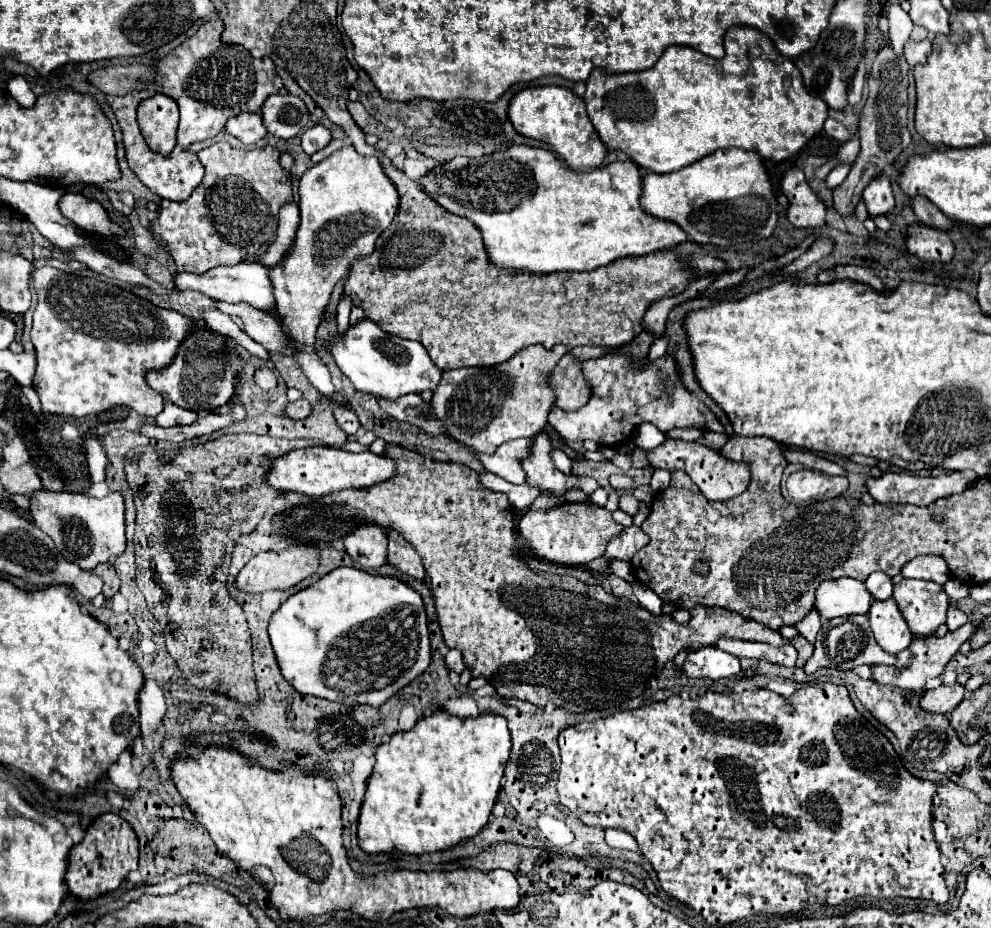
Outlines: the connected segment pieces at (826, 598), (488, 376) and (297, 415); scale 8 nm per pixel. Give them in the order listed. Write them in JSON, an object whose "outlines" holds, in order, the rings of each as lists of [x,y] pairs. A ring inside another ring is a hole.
{"outlines":[[[[851,578],[825,580],[815,590],[815,610],[823,620],[831,620],[835,616],[851,616],[851,614],[867,614],[873,598],[867,592],[865,584]]],[[[535,344],[519,350],[511,360],[491,368],[461,368],[443,372],[439,388],[431,398],[433,414],[447,428],[447,434],[453,440],[473,448],[475,452],[491,454],[507,440],[535,436],[535,432],[545,428],[547,412],[555,402],[555,394],[547,386],[547,378],[563,354],[570,353],[584,361],[609,353],[617,354],[619,348],[557,345],[547,350],[541,344]]],[[[301,398],[301,400],[297,400],[297,402],[287,402],[285,414],[287,414],[291,420],[303,420],[303,418],[307,418],[307,416],[311,414],[311,404],[309,404],[305,398]]]]}

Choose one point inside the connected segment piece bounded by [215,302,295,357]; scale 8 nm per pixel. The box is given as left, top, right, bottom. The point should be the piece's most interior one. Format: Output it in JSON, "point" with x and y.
{"point":[261,326]}

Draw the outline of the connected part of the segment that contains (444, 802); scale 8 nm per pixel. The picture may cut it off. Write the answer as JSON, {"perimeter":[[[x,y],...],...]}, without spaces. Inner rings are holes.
{"perimeter":[[[441,710],[421,718],[413,730],[397,732],[391,742],[377,748],[377,762],[367,784],[359,814],[359,848],[367,854],[433,854],[451,850],[463,840],[473,838],[491,816],[497,794],[501,790],[503,768],[511,752],[511,736],[507,720],[497,714],[481,714],[479,718],[457,718]]]}

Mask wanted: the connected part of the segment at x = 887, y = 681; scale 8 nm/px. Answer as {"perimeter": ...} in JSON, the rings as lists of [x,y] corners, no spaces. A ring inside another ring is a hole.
{"perimeter":[[[967,622],[965,626],[961,626],[959,630],[955,632],[949,632],[945,634],[943,638],[937,638],[937,636],[917,636],[913,638],[911,646],[903,652],[897,654],[897,662],[893,666],[883,666],[883,664],[873,664],[871,666],[871,680],[883,684],[883,686],[895,686],[895,688],[901,688],[901,690],[923,690],[925,688],[925,680],[927,678],[937,678],[943,668],[947,666],[947,662],[951,660],[951,656],[959,650],[959,646],[963,642],[967,642],[971,638],[971,634],[975,632],[975,624],[973,622]]]}

